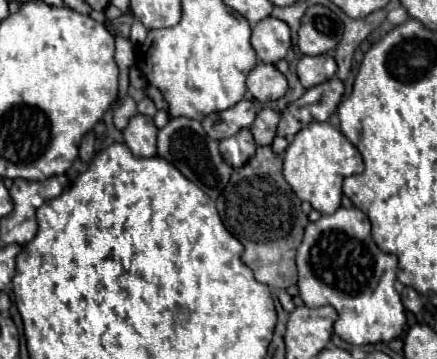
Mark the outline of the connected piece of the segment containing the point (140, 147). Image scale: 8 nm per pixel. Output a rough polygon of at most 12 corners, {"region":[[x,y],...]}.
{"region":[[137,114],[123,130],[135,156],[157,154],[157,128]]}

